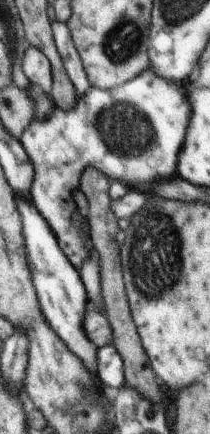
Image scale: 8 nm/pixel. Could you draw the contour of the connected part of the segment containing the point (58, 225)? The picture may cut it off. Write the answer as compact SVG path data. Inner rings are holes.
M148 68L135 79L111 89L90 87L88 93L78 96L74 109L64 111L55 107L48 119L42 119L42 121L33 119L30 126L22 133L19 141L33 163L35 174L30 187L31 203L54 231L60 248L74 268L80 269L82 263L95 250L88 221L80 213L74 201L74 191L79 189L80 177L84 169L94 167L102 171L110 181L117 180L139 188L147 188L148 185L160 179L177 176L176 159L178 159L180 147L184 145L188 119L192 115L192 107L188 103L186 93L183 82L174 83L170 79L156 75Z

